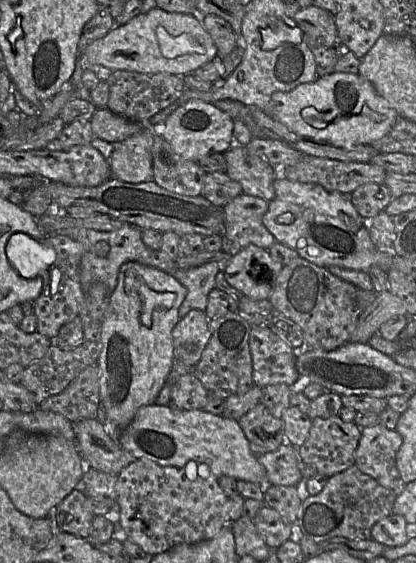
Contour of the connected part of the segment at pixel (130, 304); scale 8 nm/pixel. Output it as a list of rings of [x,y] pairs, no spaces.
[[[134,261],[126,262],[120,267],[117,285],[110,293],[108,309],[102,323],[102,347],[97,360],[103,425],[110,437],[117,439],[139,408],[156,403],[175,359],[172,330],[180,319],[179,307],[186,295],[187,289],[175,277],[160,269]]]

